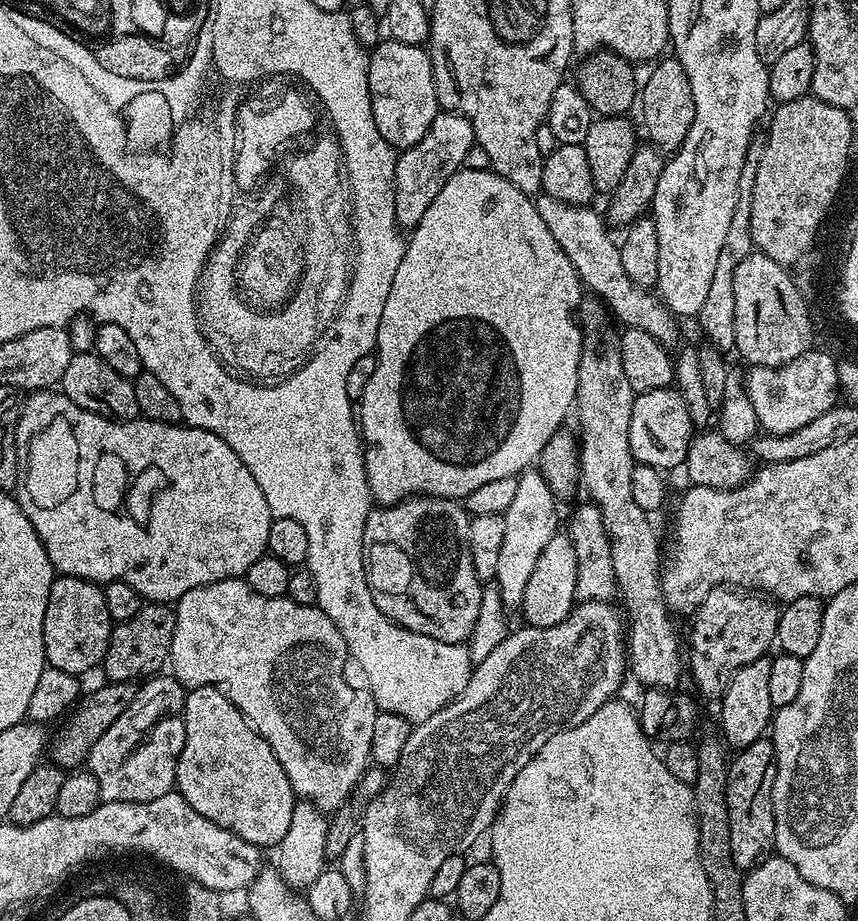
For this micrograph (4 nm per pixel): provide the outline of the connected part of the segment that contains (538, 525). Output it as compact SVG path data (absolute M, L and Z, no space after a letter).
M525 470L519 473L518 494L514 494L510 510L506 510L503 514L504 541L494 581L500 587L505 609L520 608L522 598L526 594L526 582L534 572L534 562L538 562L538 554L542 554L542 550L546 550L546 542L550 542L550 538L557 535L556 503L558 503L557 497L553 495L539 471Z

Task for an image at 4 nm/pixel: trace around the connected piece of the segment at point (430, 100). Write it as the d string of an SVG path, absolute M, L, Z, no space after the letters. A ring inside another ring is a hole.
M391 38L381 39L368 58L368 89L374 122L393 149L414 146L430 130L438 111L436 83L432 77L432 57L419 44Z

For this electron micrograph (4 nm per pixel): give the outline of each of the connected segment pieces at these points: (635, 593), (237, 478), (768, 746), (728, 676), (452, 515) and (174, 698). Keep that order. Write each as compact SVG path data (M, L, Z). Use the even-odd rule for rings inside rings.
M600 298L581 299L578 305L578 323L580 326L580 357L578 358L578 382L576 383L576 398L574 401L575 415L580 415L580 432L578 431L579 440L579 463L580 474L582 477L582 488L588 491L587 499L595 504L600 510L600 517L604 523L604 531L612 547L612 569L616 575L619 595L624 595L624 600L628 603L628 612L632 615L632 656L630 652L630 664L632 660L632 672L636 675L636 680L648 690L672 690L672 687L680 680L680 668L682 672L682 648L676 645L676 632L672 629L672 624L668 621L670 615L669 609L662 599L662 576L660 564L660 544L656 541L656 536L652 533L652 524L649 513L642 510L642 506L638 506L638 502L634 502L634 493L630 491L630 474L634 467L632 459L632 451L630 450L630 414L632 413L632 404L636 401L637 393L633 392L630 386L630 378L626 378L626 370L622 370L622 350L620 349L621 329L614 323L614 317L606 307L605 301Z
M40 390L28 400L24 412L19 413L18 423L14 429L14 444L17 449L24 448L22 456L22 483L19 485L18 503L21 510L28 515L28 521L44 544L44 549L53 569L66 576L77 576L93 582L111 582L120 580L139 592L148 602L175 602L182 594L203 584L213 584L219 580L230 580L243 577L244 572L258 558L268 552L267 538L273 514L258 482L254 482L254 474L238 458L230 446L222 438L191 426L175 424L159 424L153 420L137 418L131 422L108 420L105 416L83 412L70 398L66 398L59 390Z
M761 738L739 749L728 764L726 810L730 822L730 854L742 870L751 870L773 855L776 823L772 809L772 787L776 777L776 751L771 739Z
M717 586L712 588L705 594L704 599L700 601L698 607L695 609L696 621L692 624L692 637L688 640L688 648L686 644L686 668L692 671L692 680L696 683L696 688L704 696L716 696L715 698L723 697L724 691L730 686L730 682L734 678L736 671L742 666L746 666L750 662L754 662L758 658L763 656L768 656L770 650L768 647L773 647L774 641L776 639L776 631L778 630L778 622L780 621L781 609L771 599L765 598L760 594L749 594L744 590L733 590L728 586Z
M418 496L401 500L398 504L376 506L369 511L364 527L364 579L368 581L368 589L374 598L374 606L378 606L378 610L382 614L386 614L393 624L398 624L406 630L417 632L426 638L434 638L438 642L446 642L447 644L464 644L469 639L475 623L478 621L482 589L482 582L476 576L468 549L469 519L468 513L456 500L445 500L440 496Z
M157 674L139 685L134 702L130 702L130 706L120 715L118 722L114 722L114 726L110 726L110 730L106 730L106 734L102 734L102 738L98 738L98 742L94 742L90 750L86 768L98 782L103 803L145 804L173 791L176 783L177 740L182 728L179 723L160 723L171 716L179 717L183 713L186 689L175 675L164 675ZM151 728L152 737L144 740Z

